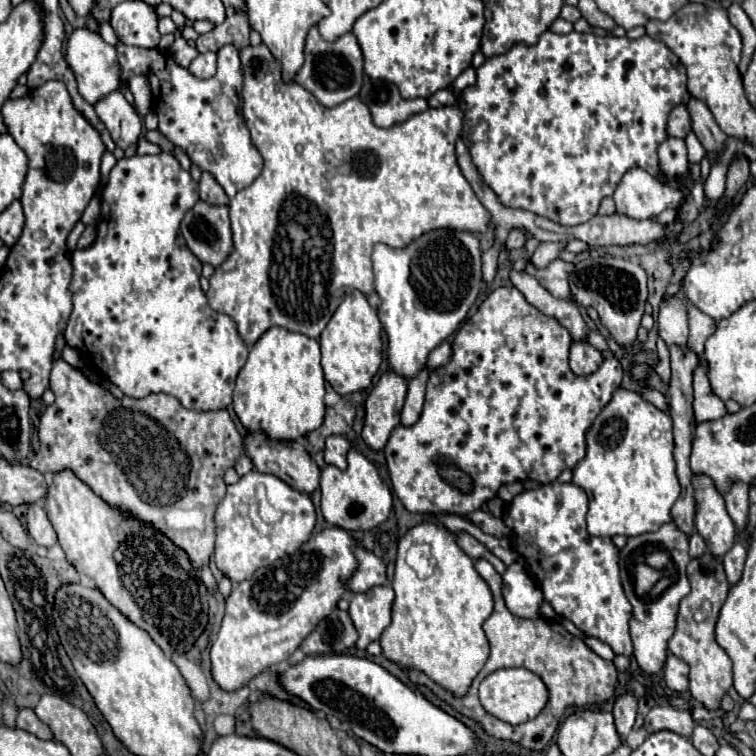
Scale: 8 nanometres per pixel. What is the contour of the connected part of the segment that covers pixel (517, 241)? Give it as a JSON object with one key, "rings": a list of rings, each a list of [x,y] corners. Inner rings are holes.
{"rings":[[[511,230],[505,246],[507,246],[509,250],[513,250],[513,248],[521,248],[521,246],[525,244],[525,240],[527,240],[527,238],[529,238],[529,236],[527,236],[523,230]]]}

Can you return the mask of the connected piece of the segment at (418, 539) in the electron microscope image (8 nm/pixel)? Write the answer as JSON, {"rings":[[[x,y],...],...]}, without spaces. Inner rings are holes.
{"rings":[[[421,522],[409,528],[397,542],[395,578],[391,586],[395,590],[391,606],[393,620],[381,634],[383,654],[403,668],[425,672],[439,686],[461,698],[489,658],[489,642],[481,628],[493,612],[487,582],[477,574],[473,560],[461,550],[451,530],[441,524]],[[413,544],[429,544],[437,560],[433,574],[427,578],[419,578],[415,570],[405,564],[405,552]]]}

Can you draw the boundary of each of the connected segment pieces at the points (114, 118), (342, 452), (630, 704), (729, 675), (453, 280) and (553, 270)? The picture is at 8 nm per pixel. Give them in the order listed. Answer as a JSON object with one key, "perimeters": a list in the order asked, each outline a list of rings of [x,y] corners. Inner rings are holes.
{"perimeters":[[[[119,90],[103,96],[103,100],[93,104],[93,108],[119,148],[125,150],[139,140],[141,118]]],[[[329,436],[325,440],[325,462],[337,466],[339,470],[347,468],[347,452],[349,452],[351,444],[345,436]]],[[[629,690],[615,698],[613,716],[615,716],[615,726],[617,726],[623,740],[631,732],[631,728],[635,724],[635,712],[637,712],[637,700]]],[[[709,550],[693,558],[687,566],[687,578],[691,584],[691,592],[681,600],[679,616],[677,616],[677,630],[669,640],[669,652],[689,664],[689,692],[691,696],[701,702],[707,710],[717,710],[723,694],[733,686],[733,672],[731,660],[727,652],[715,640],[715,624],[719,610],[729,594],[729,582],[723,572],[723,560],[713,556]]],[[[439,228],[403,248],[375,244],[373,272],[375,292],[381,298],[377,316],[389,342],[389,364],[397,374],[413,378],[427,366],[427,354],[459,328],[469,308],[479,300],[485,286],[479,240],[471,232]]],[[[555,258],[545,268],[535,268],[533,262],[529,260],[523,272],[529,276],[535,276],[539,280],[539,284],[543,288],[547,288],[547,292],[551,292],[551,296],[555,296],[559,300],[573,300],[571,290],[569,290],[569,282],[567,282],[571,270],[573,270],[571,262]]]]}

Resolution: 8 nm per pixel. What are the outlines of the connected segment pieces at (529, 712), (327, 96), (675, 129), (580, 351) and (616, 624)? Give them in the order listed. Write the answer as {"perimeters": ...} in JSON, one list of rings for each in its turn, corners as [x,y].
{"perimeters":[[[[525,668],[495,670],[479,686],[479,700],[481,700],[483,708],[489,714],[493,714],[493,716],[497,716],[503,722],[509,722],[513,726],[523,724],[527,720],[533,720],[547,704],[547,698],[549,698],[549,692],[547,692],[547,686],[543,684],[543,680]]],[[[309,28],[305,40],[305,62],[295,74],[295,82],[309,90],[323,106],[337,106],[353,96],[357,96],[363,82],[363,54],[357,38],[349,32],[335,42],[325,42],[317,28]]],[[[683,104],[675,106],[669,114],[669,122],[667,122],[667,132],[671,134],[687,134],[691,130],[691,120],[689,120],[689,112]]],[[[573,342],[569,362],[571,362],[571,372],[575,372],[575,376],[589,376],[603,362],[603,354],[587,342]]],[[[551,482],[519,494],[509,506],[511,528],[519,538],[513,540],[513,546],[525,558],[529,570],[539,582],[545,602],[551,604],[559,616],[571,620],[587,636],[609,644],[615,654],[631,656],[631,604],[625,598],[619,580],[619,550],[611,538],[597,538],[587,532],[587,506],[587,494],[575,484]]]]}

